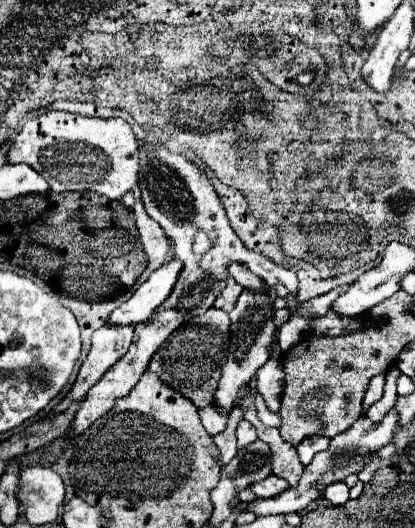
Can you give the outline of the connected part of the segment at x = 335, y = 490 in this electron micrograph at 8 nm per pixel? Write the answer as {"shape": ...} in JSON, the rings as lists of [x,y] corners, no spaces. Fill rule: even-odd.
{"shape":[[[333,483],[325,489],[325,499],[333,505],[343,505],[349,499],[349,487],[345,483]]]}

